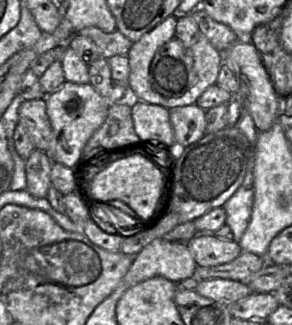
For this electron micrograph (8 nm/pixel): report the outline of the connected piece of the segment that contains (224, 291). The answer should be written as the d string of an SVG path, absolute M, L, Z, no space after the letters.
M228 279L198 280L195 291L224 305L229 305L253 293L247 284Z

